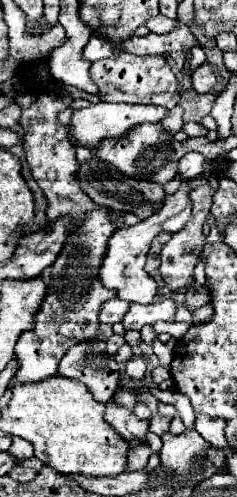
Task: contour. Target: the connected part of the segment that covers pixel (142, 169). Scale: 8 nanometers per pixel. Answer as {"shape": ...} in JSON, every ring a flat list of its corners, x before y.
{"shape":[[140,124,140,126,132,128,132,132,126,132,124,136,118,136,116,140,102,140,94,148,94,154,100,156,100,160,104,160,106,164,114,166,118,172,124,172,126,176,142,178,142,180,156,182,156,184,166,184,178,172,178,160,186,152,190,152,190,150,204,152,204,156,208,160,214,160,220,154,218,148,214,148,214,144,210,144,206,138,196,138,196,140,198,140,196,144,192,140,174,142,174,138,168,132,164,132,164,128,160,124]]}

